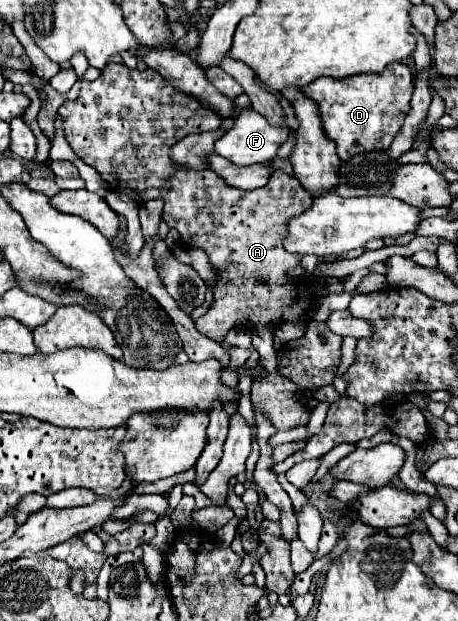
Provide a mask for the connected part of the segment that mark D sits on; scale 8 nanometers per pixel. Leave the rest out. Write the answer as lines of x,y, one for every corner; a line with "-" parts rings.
389,64
381,74
357,74
343,80
317,78
301,92
317,102
321,126
329,140
337,144
337,154
345,162
349,156
373,150
387,150
397,132
403,126
407,112
411,110
413,94
413,74
407,64

